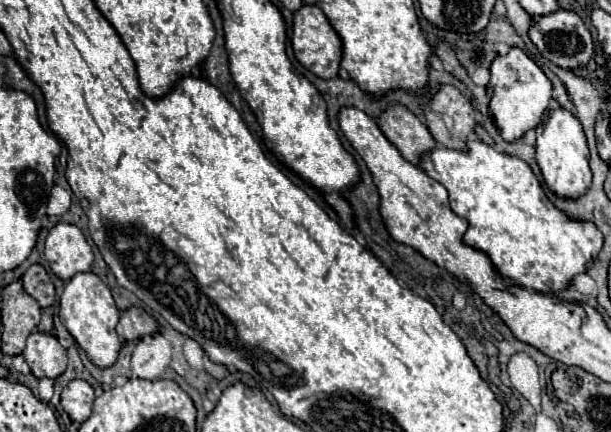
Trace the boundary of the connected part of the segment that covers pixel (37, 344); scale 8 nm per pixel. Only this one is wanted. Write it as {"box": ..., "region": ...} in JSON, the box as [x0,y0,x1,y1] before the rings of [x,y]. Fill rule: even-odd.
{"box":[23,333,67,379],"region":[[[31,333],[23,351],[23,359],[29,363],[31,373],[37,379],[55,379],[67,369],[67,351],[49,333]]]}

